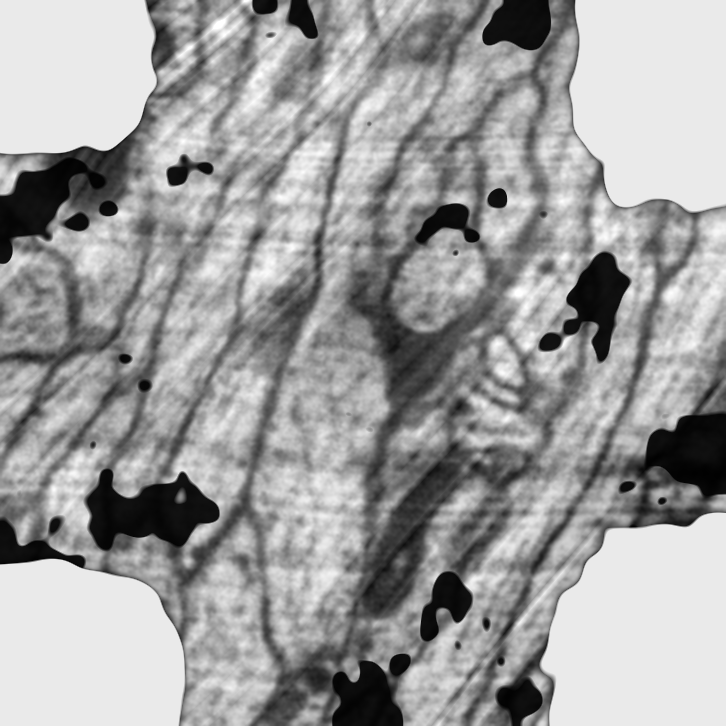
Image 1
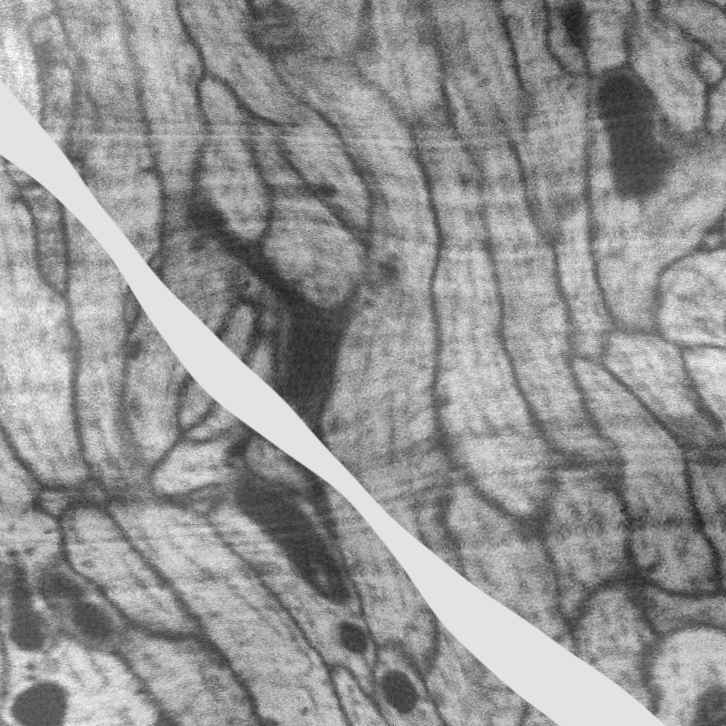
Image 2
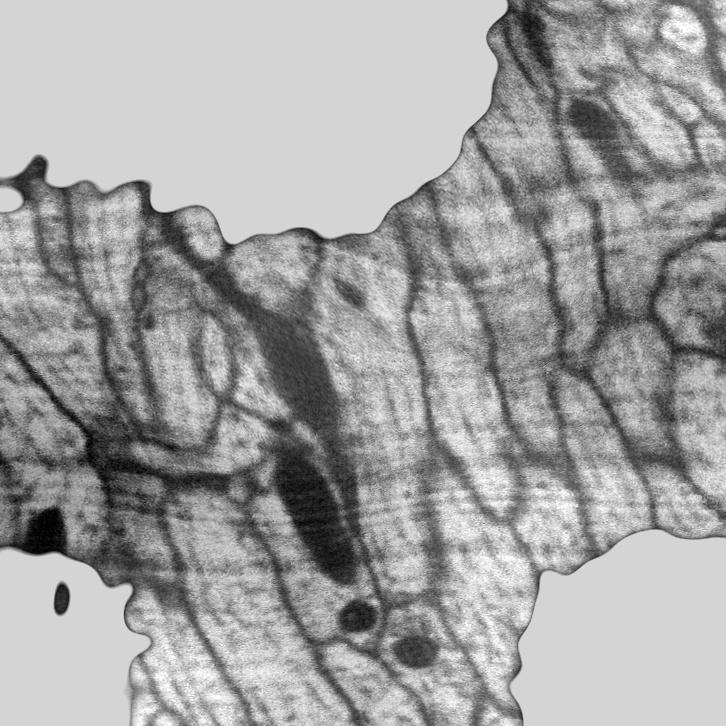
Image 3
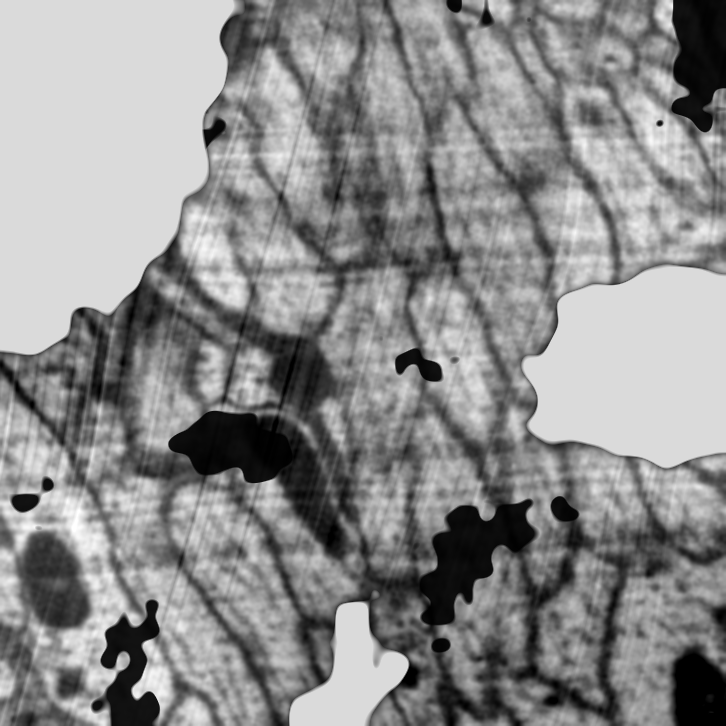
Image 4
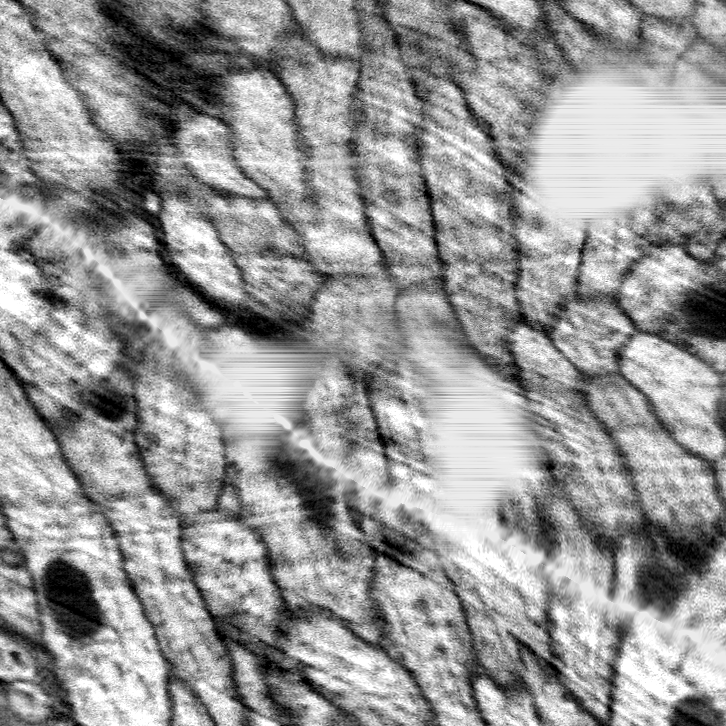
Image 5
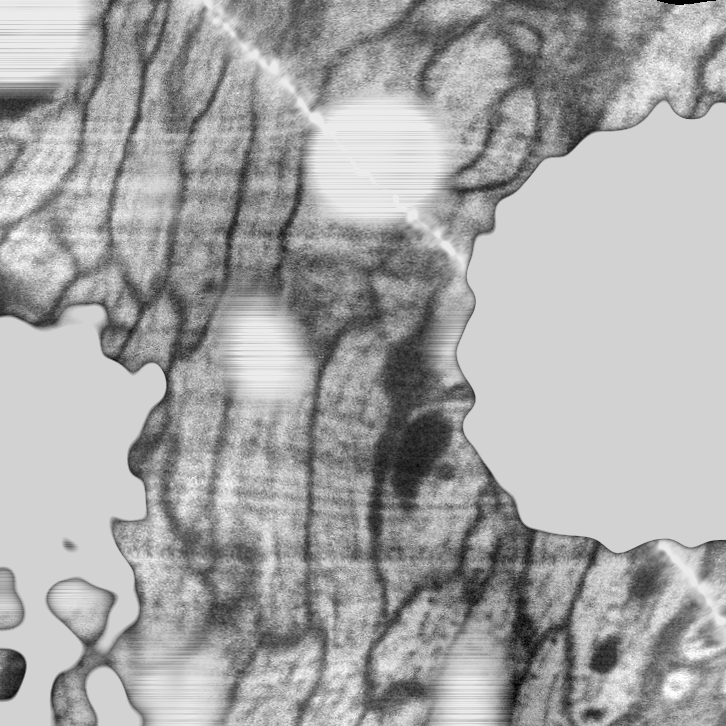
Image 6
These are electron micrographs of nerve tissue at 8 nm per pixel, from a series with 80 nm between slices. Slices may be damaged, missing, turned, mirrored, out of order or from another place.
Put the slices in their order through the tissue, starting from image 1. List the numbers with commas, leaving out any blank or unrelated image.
1, 2, 3, 4, 5, 6

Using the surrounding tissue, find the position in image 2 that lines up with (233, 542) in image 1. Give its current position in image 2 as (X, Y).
(483, 522)

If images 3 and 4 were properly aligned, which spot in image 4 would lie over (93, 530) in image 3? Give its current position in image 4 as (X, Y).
(94, 541)

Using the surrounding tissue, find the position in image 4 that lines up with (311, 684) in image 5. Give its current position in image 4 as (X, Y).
(309, 673)

